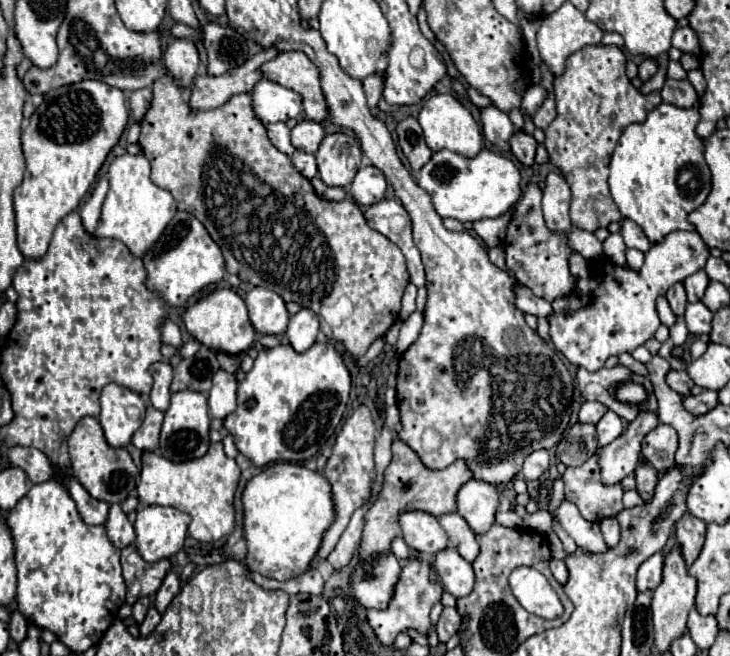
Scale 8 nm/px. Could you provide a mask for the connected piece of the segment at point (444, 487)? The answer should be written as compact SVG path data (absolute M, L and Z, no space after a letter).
M396 439L392 443L392 461L388 469L384 471L384 487L370 511L366 513L366 525L362 533L362 547L360 547L360 559L364 565L370 563L372 555L376 553L388 553L390 543L394 537L400 535L398 517L404 511L428 511L434 517L440 517L444 513L456 511L456 493L458 489L472 477L472 471L468 469L464 459L454 461L450 467L436 471L426 467L414 449L410 449L404 441Z

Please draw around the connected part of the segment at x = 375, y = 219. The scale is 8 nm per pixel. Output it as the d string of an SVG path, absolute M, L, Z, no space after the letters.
M382 199L380 203L368 207L364 211L366 223L382 233L384 237L388 237L392 243L396 243L408 263L408 273L410 273L410 281L420 287L426 283L424 279L424 267L420 261L420 253L412 241L412 225L410 225L410 217L406 213L406 209L402 207L402 203L394 201L394 199Z

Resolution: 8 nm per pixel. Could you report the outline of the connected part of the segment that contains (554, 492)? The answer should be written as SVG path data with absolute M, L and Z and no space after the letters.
M558 479L554 485L552 485L552 489L550 489L550 505L548 505L548 511L554 515L554 509L558 507L558 503L564 499L564 485L562 485L562 481Z

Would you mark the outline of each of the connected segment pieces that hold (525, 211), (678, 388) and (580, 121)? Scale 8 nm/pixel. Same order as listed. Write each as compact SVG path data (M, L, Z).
M528 185L522 193L520 201L516 203L514 217L508 225L506 237L504 237L504 251L506 251L506 267L514 273L518 283L526 285L534 291L534 295L546 299L548 303L556 297L564 297L572 293L576 287L574 277L568 271L568 257L572 255L564 233L554 233L546 229L544 217L542 217L542 191L538 185Z
M674 369L668 371L666 383L668 383L668 387L674 389L676 393L684 393L684 395L688 395L690 389L694 387L694 381L690 379L690 375L688 375L686 371L674 371Z
M586 45L580 51L572 53L566 71L554 81L556 95L556 119L546 129L546 149L550 155L550 163L558 167L572 189L570 217L572 223L586 231L596 231L598 227L608 227L612 221L620 221L622 215L614 205L614 199L608 189L608 163L610 155L624 131L630 123L640 123L648 117L648 113L662 103L660 93L640 93L626 75L626 55L616 45Z

